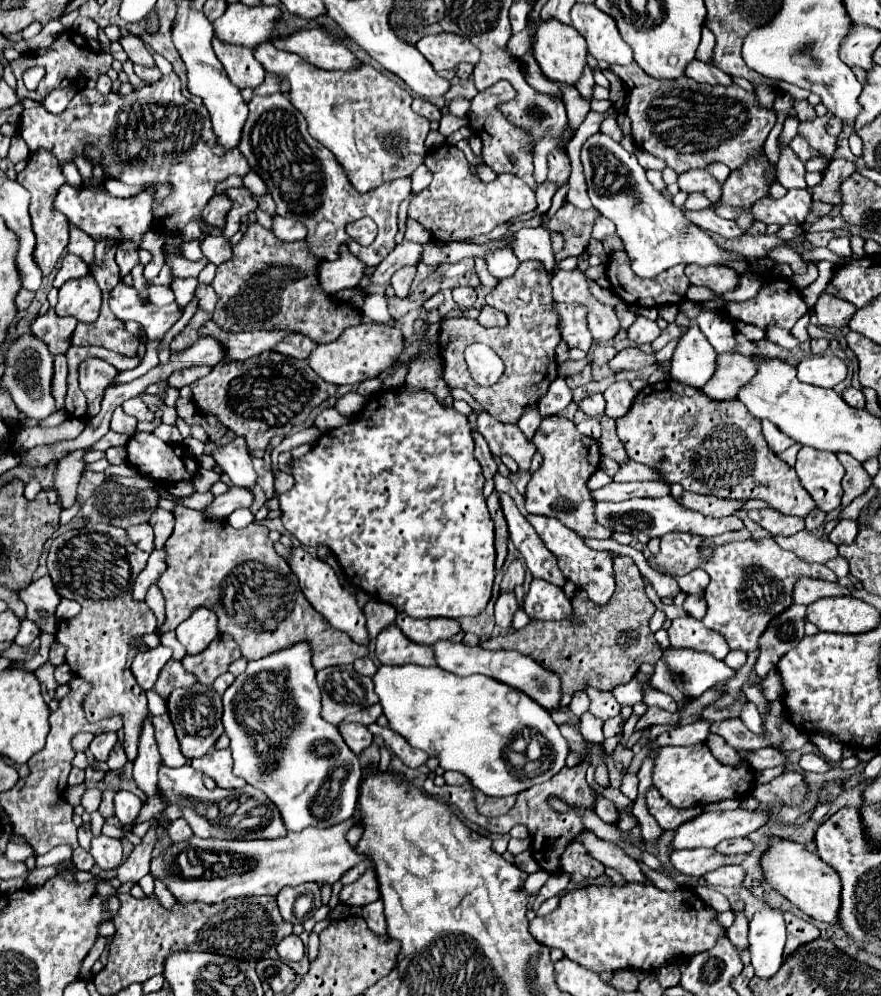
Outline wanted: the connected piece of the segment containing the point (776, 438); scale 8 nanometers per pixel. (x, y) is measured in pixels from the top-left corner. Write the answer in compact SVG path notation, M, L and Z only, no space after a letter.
M763 420L763 436L765 436L769 448L771 448L775 454L781 454L783 450L787 450L789 446L795 444L793 438L789 438L787 434L783 434L783 432L781 432L773 422L769 422L769 420Z

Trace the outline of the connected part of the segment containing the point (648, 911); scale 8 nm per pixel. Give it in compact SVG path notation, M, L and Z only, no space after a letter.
M629 882L621 888L613 888L611 884L577 888L565 894L551 914L533 918L529 922L529 932L539 944L563 950L565 958L597 974L617 972L625 968L655 972L659 966L667 964L671 956L693 956L713 948L717 938L725 934L715 916L717 912L709 904L705 904L689 886L681 886L675 892L661 892L651 882L647 882L645 886Z

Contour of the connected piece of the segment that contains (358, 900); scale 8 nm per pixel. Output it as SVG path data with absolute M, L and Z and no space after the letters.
M367 868L367 872L353 884L343 886L339 892L339 902L345 906L367 906L375 900L379 900L379 888L371 868Z

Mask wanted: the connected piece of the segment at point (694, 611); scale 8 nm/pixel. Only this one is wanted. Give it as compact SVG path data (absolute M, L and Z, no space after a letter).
M687 596L685 602L683 602L683 610L685 610L687 614L695 616L697 620L703 620L707 606L705 606L705 600L703 600L701 596Z

